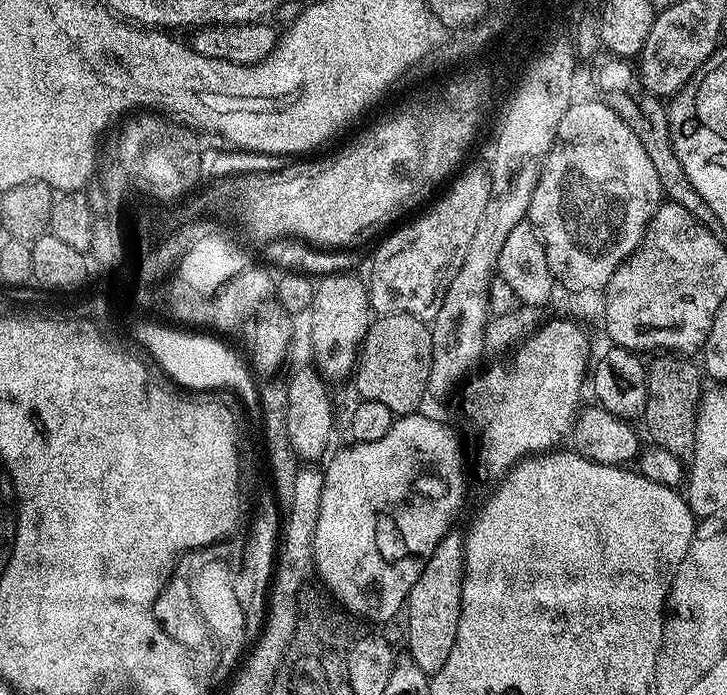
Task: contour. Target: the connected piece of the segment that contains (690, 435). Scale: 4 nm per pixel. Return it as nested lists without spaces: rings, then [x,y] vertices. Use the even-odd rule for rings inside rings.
[[[656,354],[647,361],[648,397],[642,423],[652,435],[651,443],[662,450],[670,450],[682,462],[691,461],[696,441],[696,415],[700,413],[702,387],[699,367],[680,354]]]

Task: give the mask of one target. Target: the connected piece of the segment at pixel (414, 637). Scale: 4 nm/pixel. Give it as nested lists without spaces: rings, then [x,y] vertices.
[[[450,530],[438,542],[427,572],[412,593],[412,627],[406,643],[407,655],[427,674],[442,670],[450,650],[454,650],[454,638],[458,634],[458,618],[462,610],[462,582],[464,581],[465,537]]]

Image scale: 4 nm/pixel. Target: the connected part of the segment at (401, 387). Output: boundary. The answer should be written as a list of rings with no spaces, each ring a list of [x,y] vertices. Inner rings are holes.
[[[390,314],[376,316],[368,327],[364,343],[360,345],[360,354],[356,361],[354,377],[356,376],[356,392],[360,400],[382,402],[397,417],[411,416],[429,395],[428,379],[432,365],[432,329],[427,323],[410,314]]]

